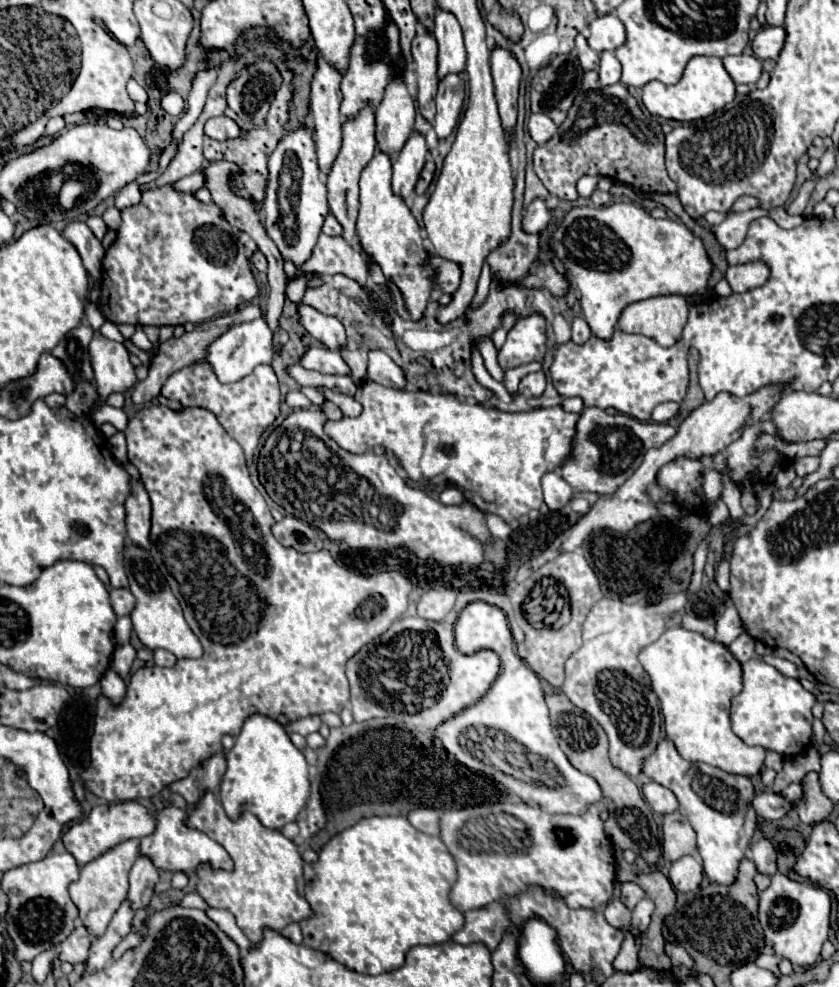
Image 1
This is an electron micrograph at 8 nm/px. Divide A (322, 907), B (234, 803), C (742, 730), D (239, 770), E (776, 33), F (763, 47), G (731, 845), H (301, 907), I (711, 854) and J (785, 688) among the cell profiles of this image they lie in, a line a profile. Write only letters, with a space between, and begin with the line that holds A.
A
B D
C J
E F
G I
H

